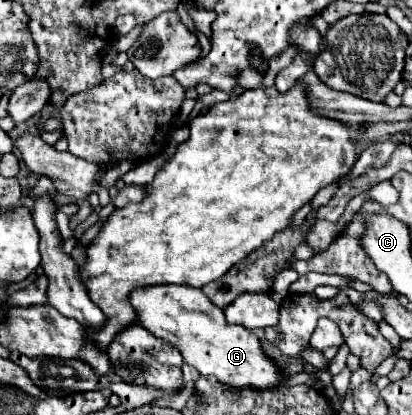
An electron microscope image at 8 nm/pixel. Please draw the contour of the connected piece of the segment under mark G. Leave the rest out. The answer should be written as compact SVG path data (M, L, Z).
M188 285L138 287L128 299L136 311L136 321L154 337L174 345L182 353L182 359L198 369L200 375L214 375L230 387L272 389L280 383L282 375L262 353L258 337L244 327L228 325L224 311L218 309L202 289Z

